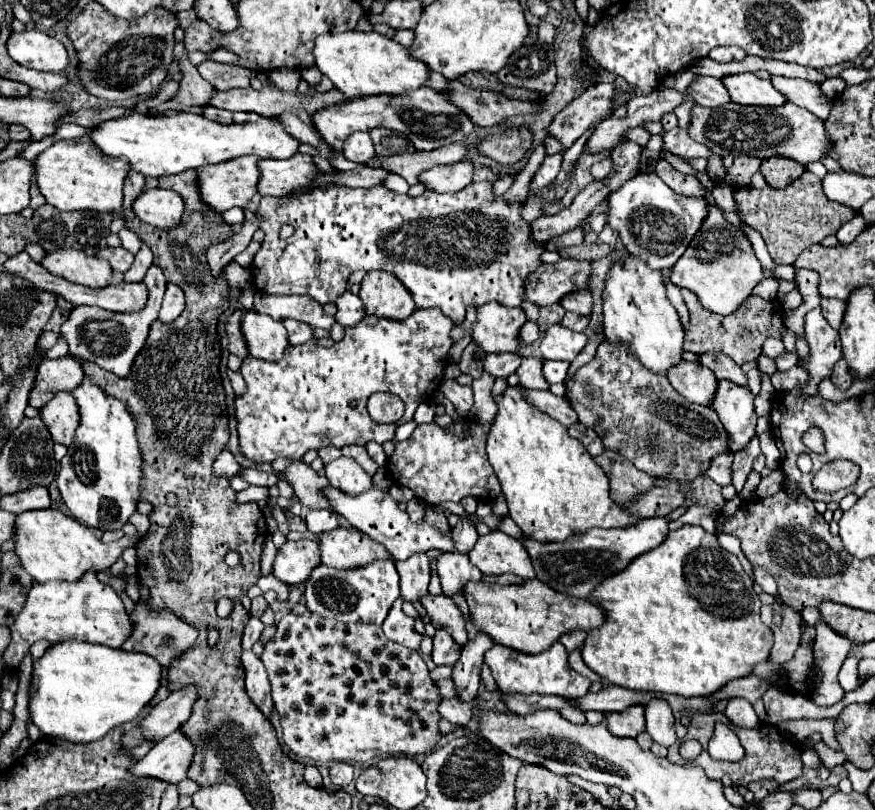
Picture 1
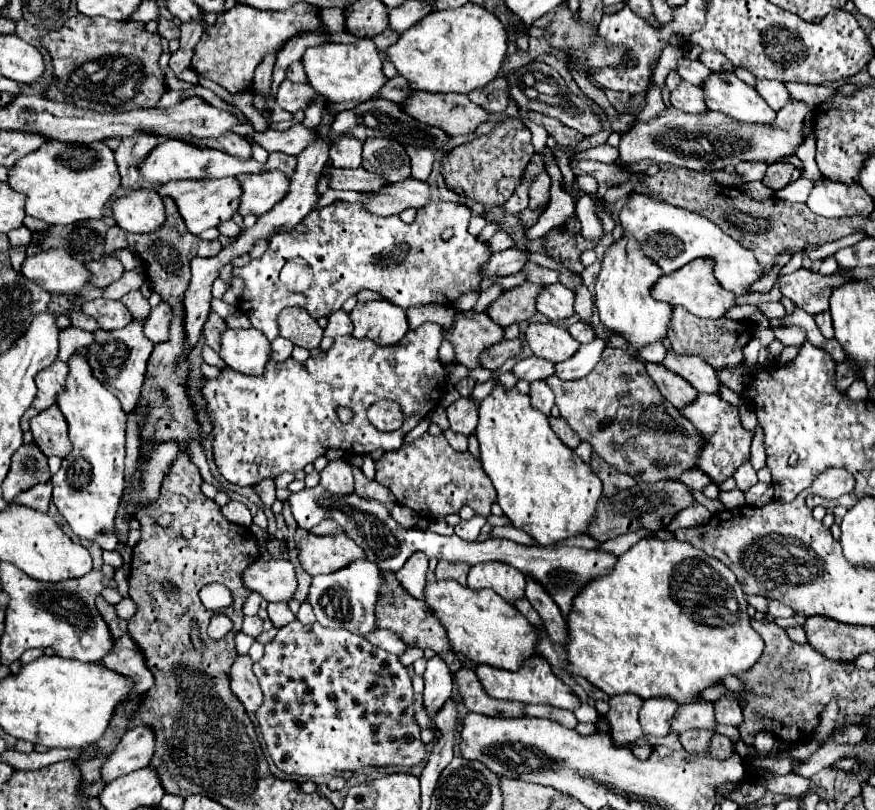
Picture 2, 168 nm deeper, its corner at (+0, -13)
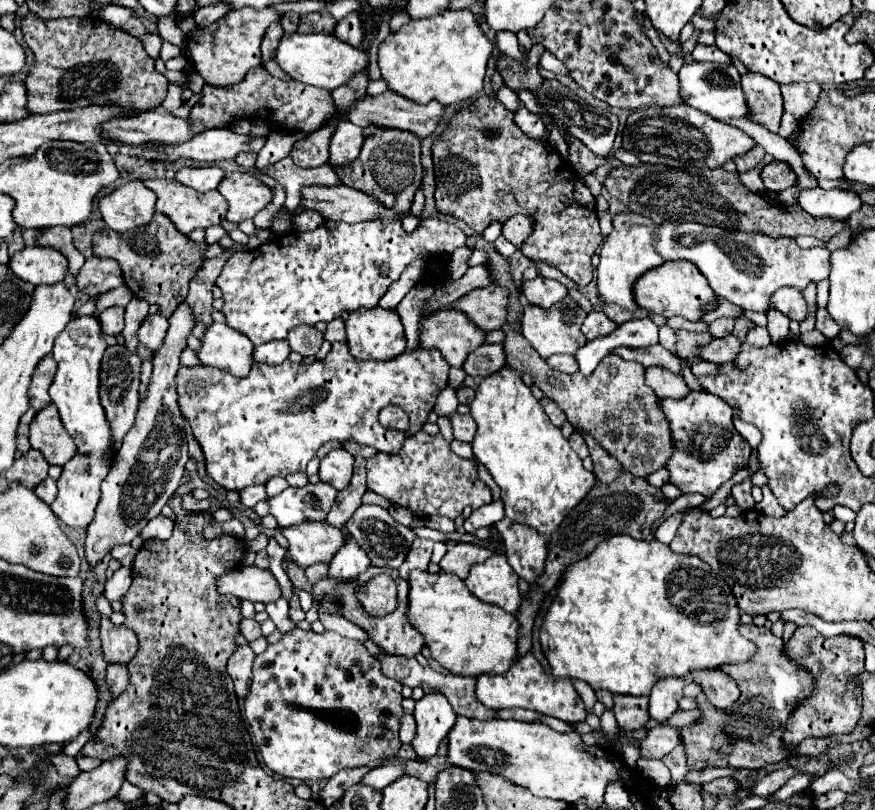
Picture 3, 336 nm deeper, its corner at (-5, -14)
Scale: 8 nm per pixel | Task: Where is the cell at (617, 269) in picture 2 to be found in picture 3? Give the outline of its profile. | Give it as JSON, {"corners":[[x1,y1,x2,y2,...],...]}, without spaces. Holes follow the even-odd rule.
{"corners":[[630,210,618,212,614,216,612,232,606,236,606,240,600,248,600,264,596,268,598,290,604,298,604,302,614,302,632,312,638,310,638,306,634,302,634,294,632,294,634,282,644,272,648,272,650,268,656,268,664,262,662,256,658,256,656,248,654,248,654,228,656,228,656,224,650,218,644,218]]}

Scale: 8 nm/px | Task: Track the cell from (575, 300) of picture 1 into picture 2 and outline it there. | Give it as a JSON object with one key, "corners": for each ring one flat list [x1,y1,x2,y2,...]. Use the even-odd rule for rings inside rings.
{"corners":[[563,283,547,285,537,297,537,311,549,317,549,321,561,321,575,315,575,293]]}

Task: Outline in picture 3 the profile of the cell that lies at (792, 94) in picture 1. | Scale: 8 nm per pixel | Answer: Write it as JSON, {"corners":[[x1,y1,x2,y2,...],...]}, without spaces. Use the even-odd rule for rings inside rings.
{"corners":[[746,72,740,84,746,96,746,104,750,108,750,120,774,132,774,116,780,116,782,112,780,84,776,84,774,80,768,80,762,74,752,74,752,72]]}

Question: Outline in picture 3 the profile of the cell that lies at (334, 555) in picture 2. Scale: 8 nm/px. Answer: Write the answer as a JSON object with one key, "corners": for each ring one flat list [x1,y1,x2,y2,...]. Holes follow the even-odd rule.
{"corners":[[302,522,288,528,280,528,288,540,288,556,300,568,308,568,316,562,330,562,338,548,344,544,340,528,322,522]]}

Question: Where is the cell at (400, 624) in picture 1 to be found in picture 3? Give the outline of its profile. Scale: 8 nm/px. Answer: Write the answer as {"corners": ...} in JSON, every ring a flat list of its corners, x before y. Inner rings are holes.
{"corners":[[322,606,318,608,318,620,322,622,324,630,338,632,340,636,354,638,354,640,360,640,360,642,368,640,366,632,364,632,360,626,356,626,356,624,348,622,348,620,346,620,346,618,342,618,342,616,330,616,330,612,322,612]]}

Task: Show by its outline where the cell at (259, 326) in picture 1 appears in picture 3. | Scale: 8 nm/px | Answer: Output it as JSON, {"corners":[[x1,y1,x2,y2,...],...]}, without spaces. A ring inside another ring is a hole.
{"corners":[[212,322,204,336,202,346,196,352,202,366,214,366,226,370,234,376,246,376,254,364,252,348,254,344,240,332,234,332,226,324]]}

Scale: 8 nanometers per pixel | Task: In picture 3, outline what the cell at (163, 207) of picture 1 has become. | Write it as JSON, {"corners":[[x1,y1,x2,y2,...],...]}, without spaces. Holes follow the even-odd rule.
{"corners":[[140,180,126,182,98,200,102,220,114,232,128,232,148,224,154,216,156,196]]}

